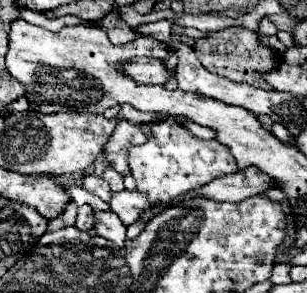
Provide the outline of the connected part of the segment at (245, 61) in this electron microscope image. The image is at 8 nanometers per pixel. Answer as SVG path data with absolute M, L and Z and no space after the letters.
M227 27L221 31L205 33L205 37L193 39L193 51L197 53L199 61L209 71L219 71L219 75L227 77L229 81L255 85L261 89L269 89L267 81L263 81L263 75L269 73L271 69L277 69L279 63L283 61L283 57L279 53L275 53L273 49L259 43L259 37L255 31L249 31L245 27Z

